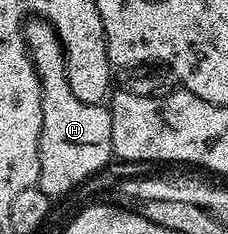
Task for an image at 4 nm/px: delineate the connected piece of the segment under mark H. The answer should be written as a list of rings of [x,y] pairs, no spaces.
[[[31,18],[23,25],[23,38],[35,64],[41,86],[41,138],[39,139],[39,183],[43,193],[52,198],[63,196],[78,184],[95,176],[107,163],[112,163],[113,122],[111,109],[103,104],[81,102],[73,94],[67,77],[67,53],[55,32],[54,24]]]

